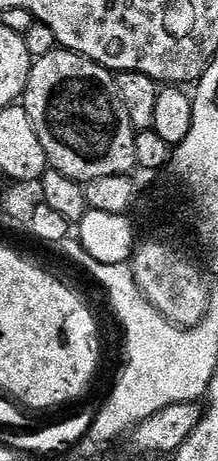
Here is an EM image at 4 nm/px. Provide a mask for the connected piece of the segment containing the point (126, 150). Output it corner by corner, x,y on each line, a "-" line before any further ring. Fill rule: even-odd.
56,47
44,57
34,58
21,104
27,110
29,119
33,119
33,131
37,131
41,147
45,147
48,166
71,181
86,183
93,179
105,179
105,175
130,174
136,168
137,130
129,119
129,111
125,111
115,79
116,74
112,70
62,47

